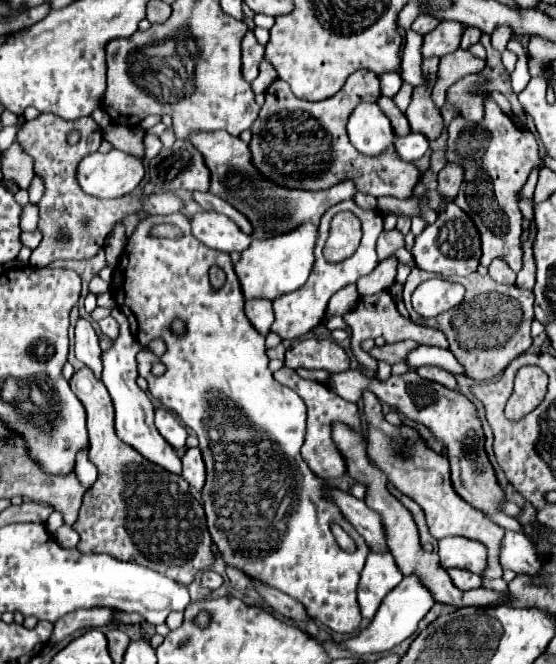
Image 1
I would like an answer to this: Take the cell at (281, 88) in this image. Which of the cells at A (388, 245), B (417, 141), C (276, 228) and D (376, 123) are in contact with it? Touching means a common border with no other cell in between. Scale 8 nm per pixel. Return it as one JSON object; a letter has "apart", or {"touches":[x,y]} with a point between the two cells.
{"A":"apart","B":{"touches":[401,158]},"C":{"touches":[294,189]},"D":{"touches":[349,138]}}

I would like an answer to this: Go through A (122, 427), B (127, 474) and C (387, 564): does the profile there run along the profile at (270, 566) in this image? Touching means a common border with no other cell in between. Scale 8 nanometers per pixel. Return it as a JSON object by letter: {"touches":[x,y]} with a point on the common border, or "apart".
{"A":{"touches":[133,337]},"B":{"touches":[207,529]},"C":{"touches":[356,588]}}

